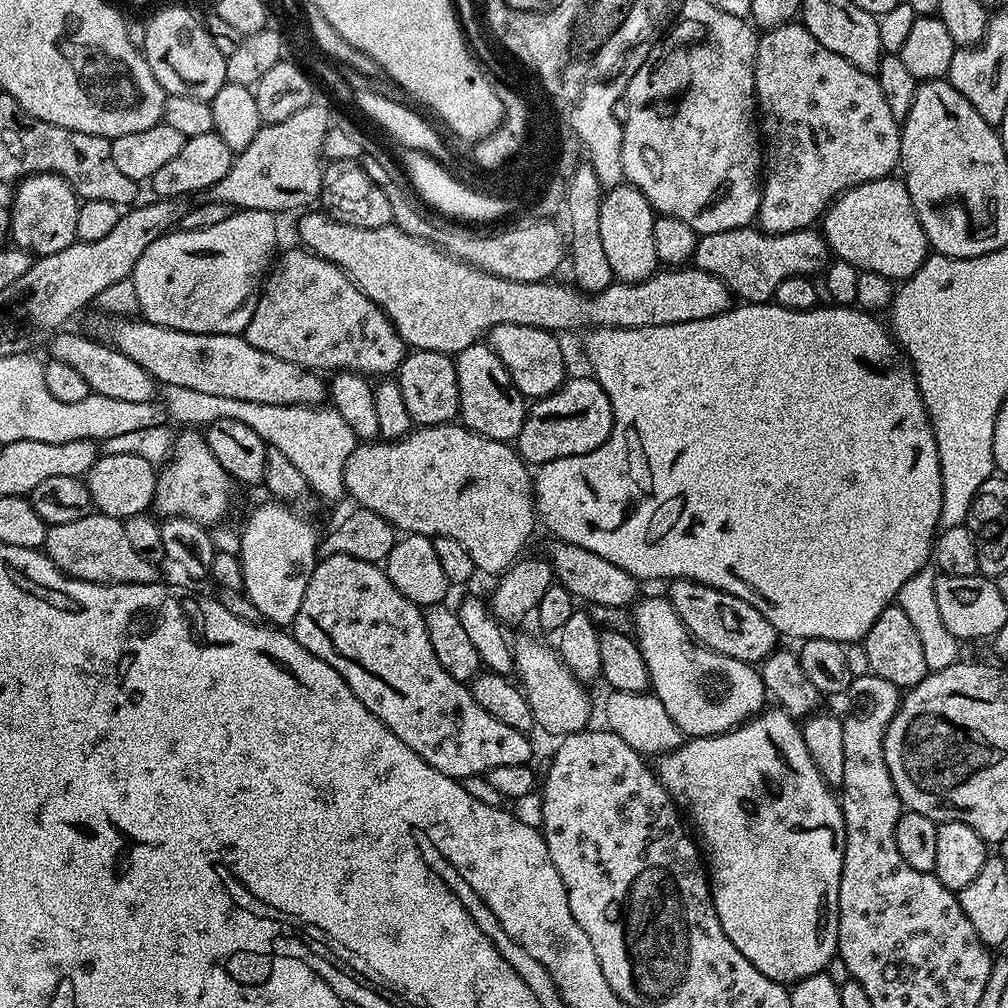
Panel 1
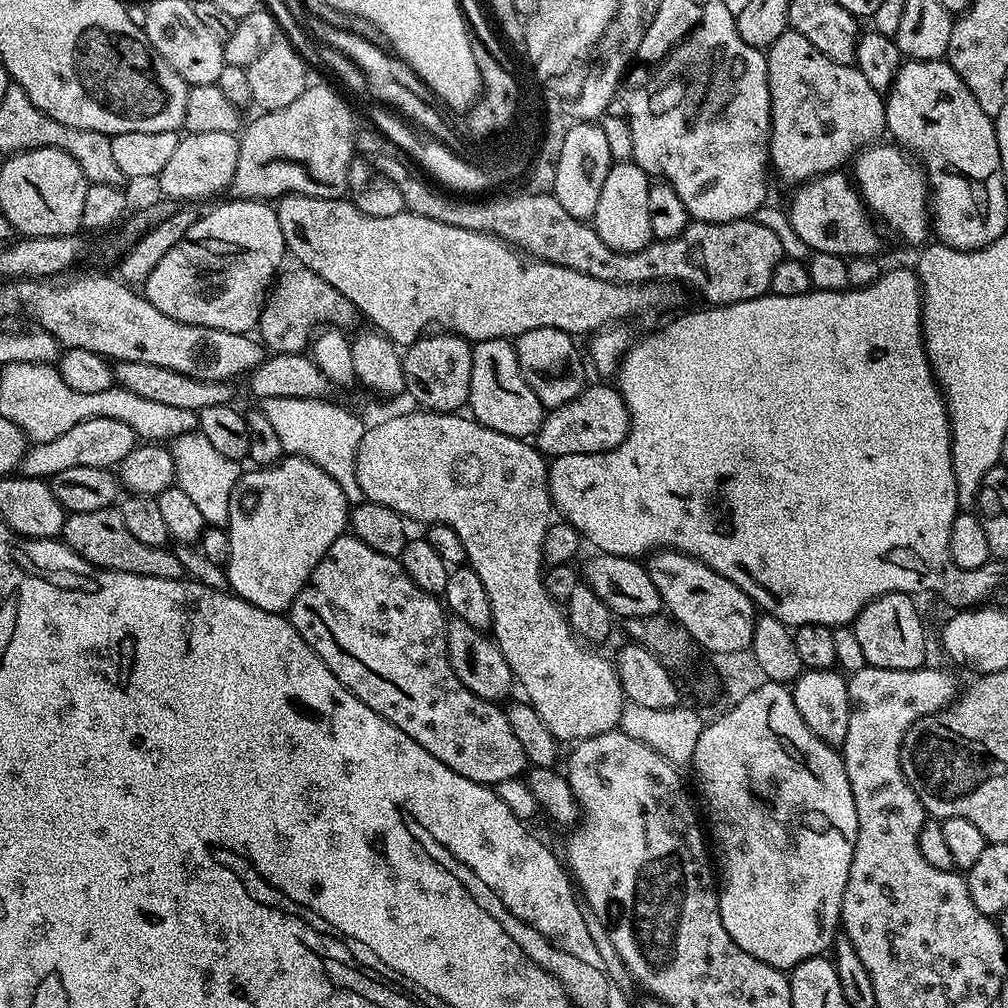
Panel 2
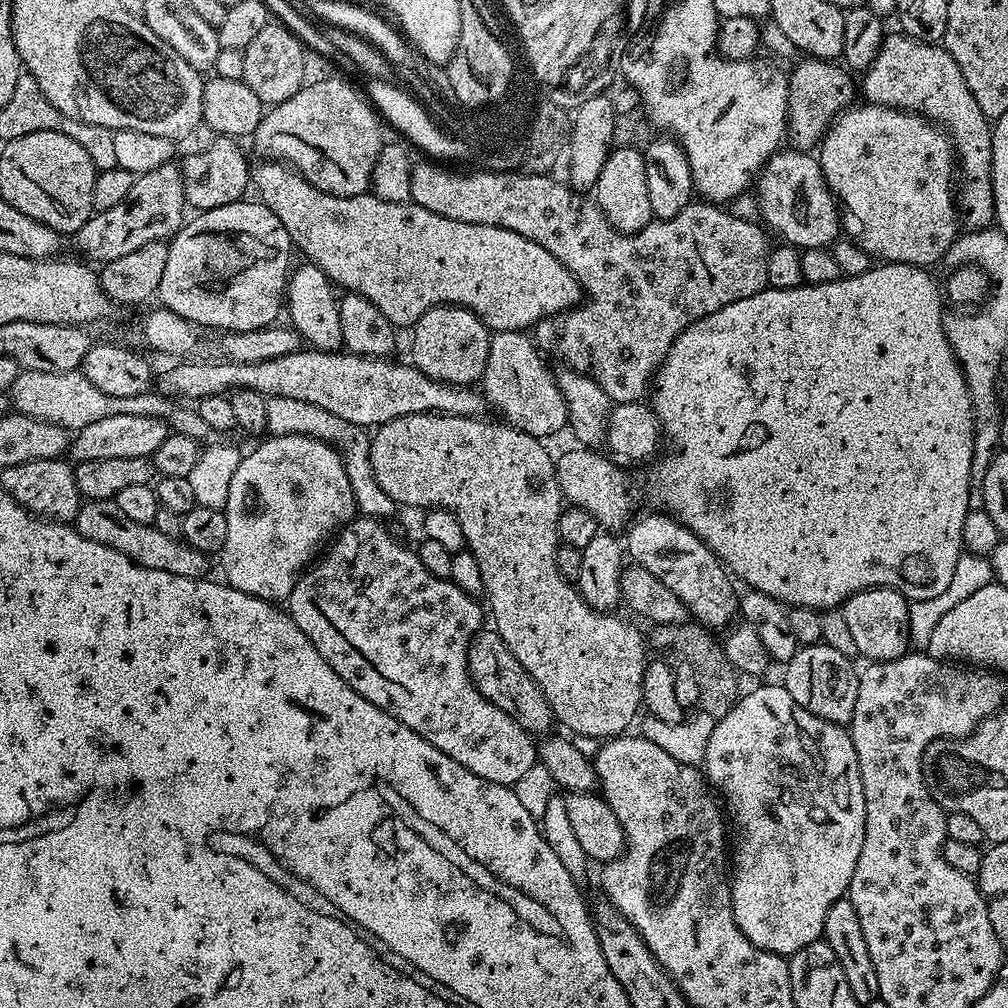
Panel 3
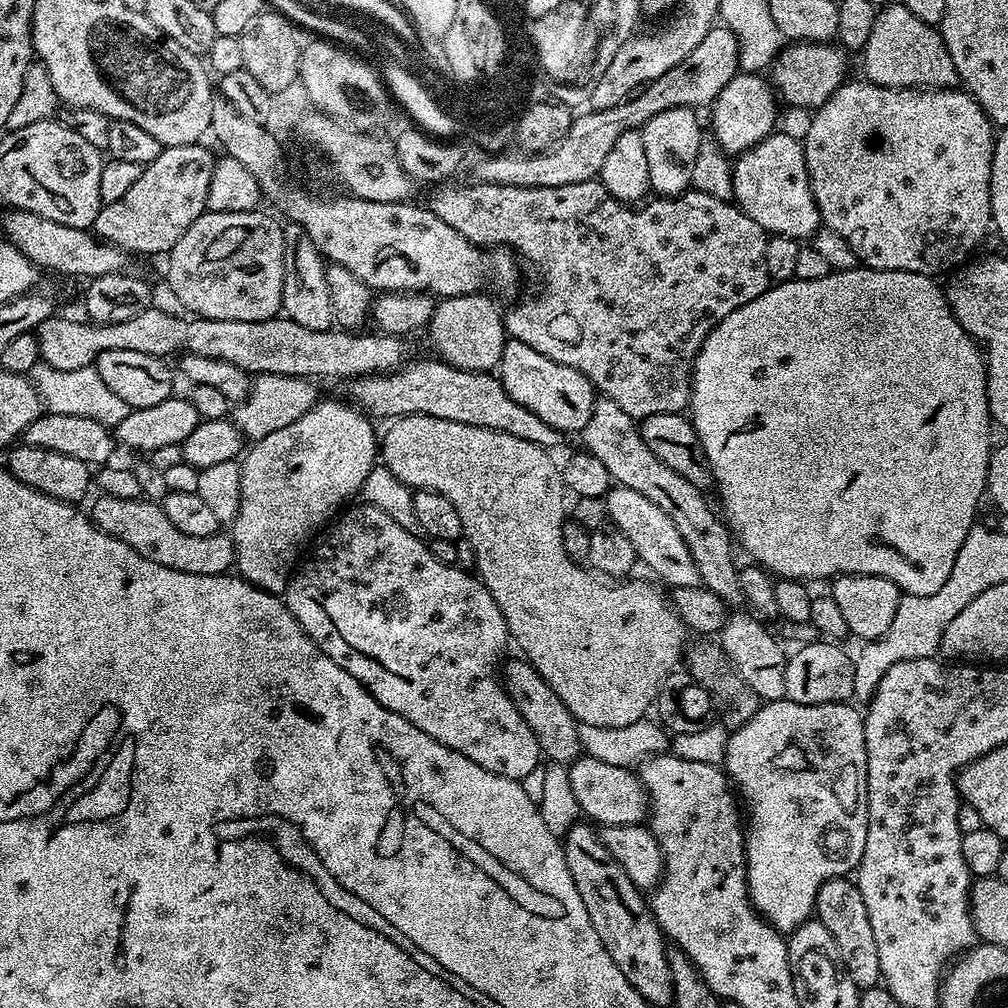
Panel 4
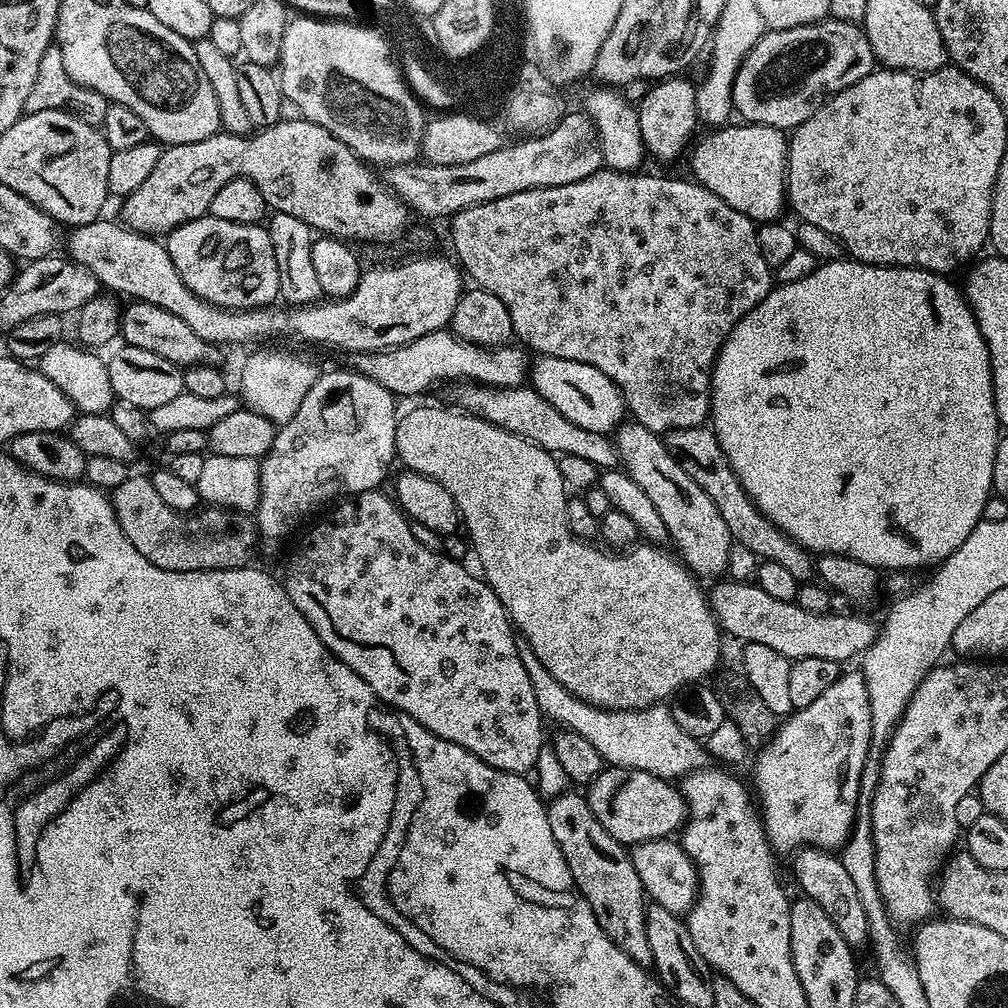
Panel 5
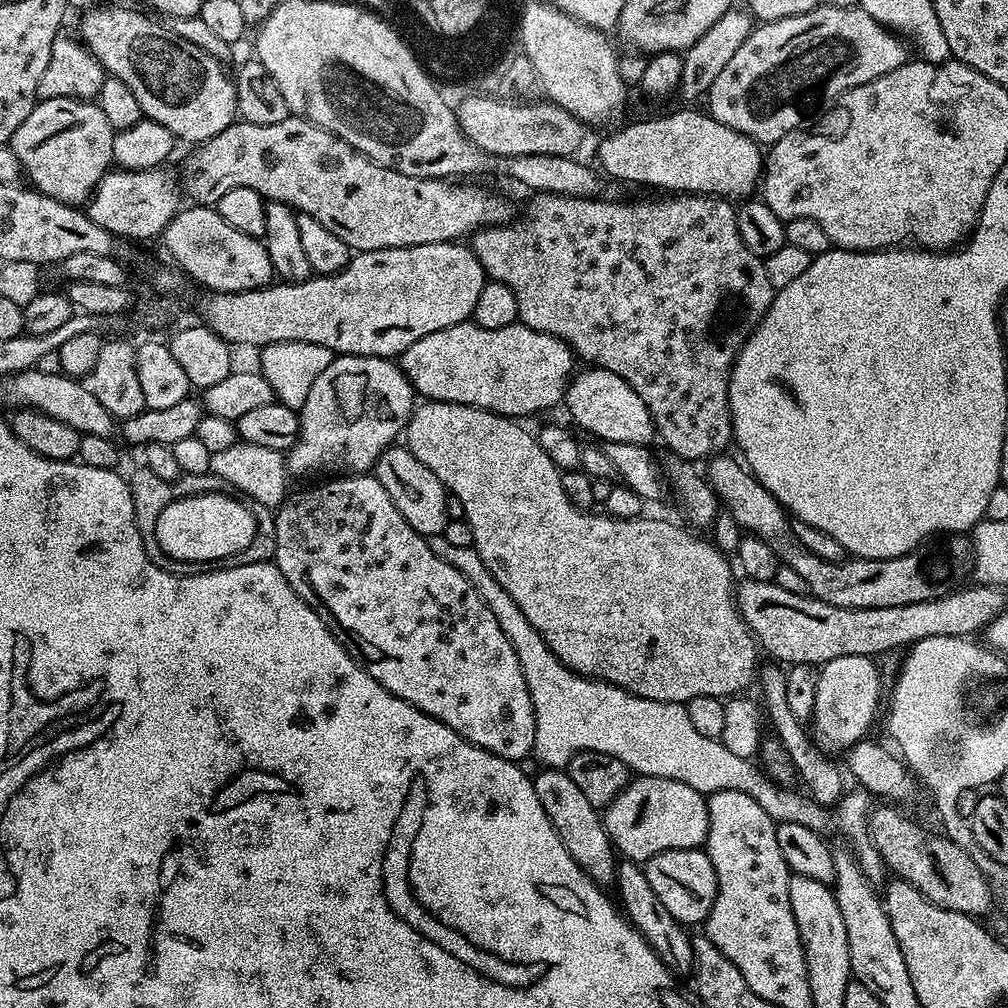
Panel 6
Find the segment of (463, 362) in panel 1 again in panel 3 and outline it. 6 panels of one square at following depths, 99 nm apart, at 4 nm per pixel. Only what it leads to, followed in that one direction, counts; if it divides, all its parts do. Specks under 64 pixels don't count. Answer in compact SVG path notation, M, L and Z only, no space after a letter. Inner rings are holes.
M492 332L490 354L482 381L482 395L501 412L503 423L537 438L552 436L569 423L566 402L556 385L553 369L544 365L538 349L524 332Z

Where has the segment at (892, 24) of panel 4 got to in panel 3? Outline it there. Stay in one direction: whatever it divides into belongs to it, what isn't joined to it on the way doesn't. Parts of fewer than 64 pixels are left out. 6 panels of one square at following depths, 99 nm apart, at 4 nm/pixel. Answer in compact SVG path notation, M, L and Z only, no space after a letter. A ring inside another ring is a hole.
M889 35L880 45L872 67L863 73L863 99L886 108L916 112L943 126L958 157L958 172L964 175L964 186L958 194L962 220L972 230L987 228L994 220L992 199L992 128L989 117L982 114L966 78L952 55L939 43L915 40L913 36Z

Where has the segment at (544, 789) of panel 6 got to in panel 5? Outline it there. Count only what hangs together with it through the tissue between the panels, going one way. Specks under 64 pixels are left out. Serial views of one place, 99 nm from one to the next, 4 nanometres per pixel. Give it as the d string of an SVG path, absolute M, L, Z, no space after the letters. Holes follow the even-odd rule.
M566 790L561 796L551 797L547 801L550 831L554 833L554 842L558 842L558 850L562 850L562 858L566 858L566 866L570 866L570 874L576 883L580 895L586 898L590 910L594 910L594 918L598 918L598 926L604 933L629 956L635 964L651 965L650 942L646 939L646 897L644 887L638 878L638 870L634 870L632 857L627 847L621 846L608 833L606 826L594 818L594 810L590 810L587 795L580 796L576 790Z

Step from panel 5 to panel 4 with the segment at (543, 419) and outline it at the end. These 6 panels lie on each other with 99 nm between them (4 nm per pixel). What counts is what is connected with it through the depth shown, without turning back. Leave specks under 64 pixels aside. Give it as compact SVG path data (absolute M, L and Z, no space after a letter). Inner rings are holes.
M439 358L420 360L417 364L405 363L395 372L374 376L358 376L351 381L352 396L361 412L369 417L388 416L433 416L446 418L450 422L462 422L466 426L482 426L498 430L502 434L514 434L522 442L534 442L545 450L552 450L561 433L552 426L546 426L542 418L530 414L526 406L518 406L510 394L500 385L499 375L492 372L470 372L458 370Z

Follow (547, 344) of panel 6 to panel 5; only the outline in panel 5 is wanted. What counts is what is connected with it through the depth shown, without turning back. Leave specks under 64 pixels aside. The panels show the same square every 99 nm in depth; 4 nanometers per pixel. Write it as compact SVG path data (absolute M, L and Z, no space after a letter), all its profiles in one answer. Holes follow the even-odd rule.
M441 330L422 334L422 338L414 338L414 342L406 342L397 348L383 348L381 352L357 352L351 357L350 364L355 371L366 374L366 378L374 378L374 382L386 386L386 390L390 390L397 398L420 396L423 392L430 391L435 384L444 384L447 380L489 384L492 388L519 388L529 379L530 356L523 347L512 347L484 348L481 344L458 339L450 330Z

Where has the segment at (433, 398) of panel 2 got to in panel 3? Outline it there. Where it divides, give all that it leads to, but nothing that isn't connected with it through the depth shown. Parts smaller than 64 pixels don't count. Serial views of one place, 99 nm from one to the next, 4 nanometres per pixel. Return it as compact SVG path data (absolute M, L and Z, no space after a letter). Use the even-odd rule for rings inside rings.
M439 304L436 308L428 308L422 318L411 325L412 357L411 363L422 374L439 384L451 386L476 386L484 379L486 358L490 354L490 330L468 308L458 308L450 304Z

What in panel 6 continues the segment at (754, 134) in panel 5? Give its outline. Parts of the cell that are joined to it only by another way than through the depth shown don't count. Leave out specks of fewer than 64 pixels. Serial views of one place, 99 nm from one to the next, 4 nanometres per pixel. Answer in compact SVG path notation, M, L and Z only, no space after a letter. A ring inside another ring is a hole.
M688 108L681 112L672 112L669 116L656 116L653 120L628 124L625 128L618 129L613 136L606 137L600 144L599 167L605 173L608 171L616 180L629 180L632 184L645 184L648 188L669 188L669 193L672 194L748 198L753 195L751 192L757 191L765 163L765 153L756 141L730 126L722 126L707 111L691 112Z

